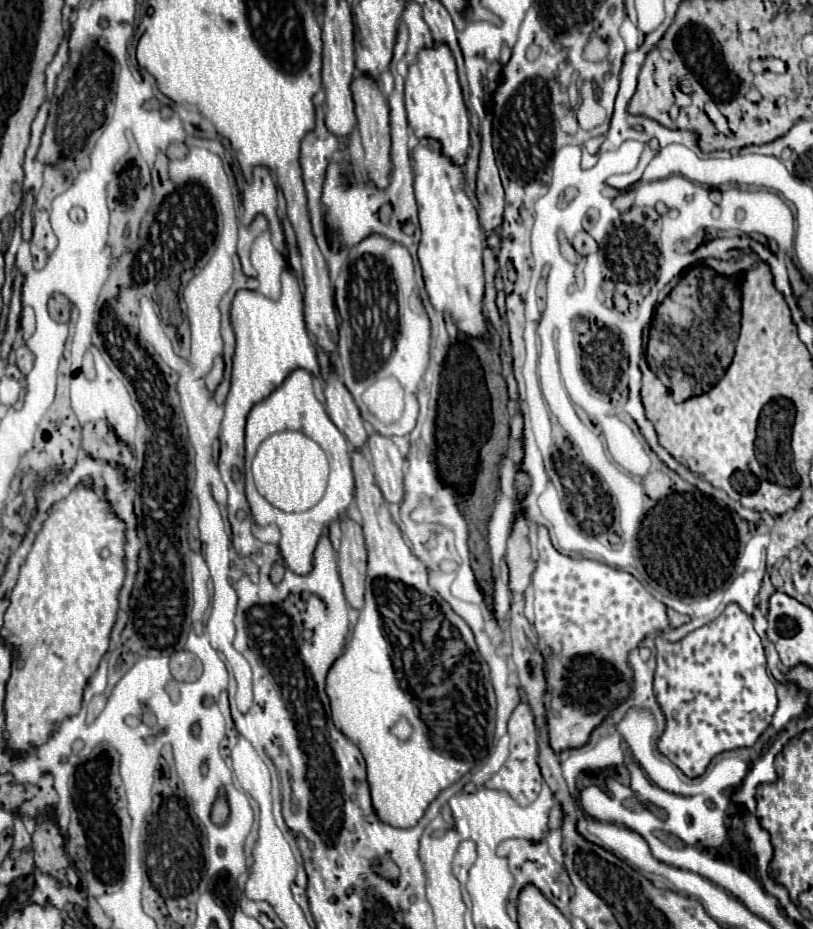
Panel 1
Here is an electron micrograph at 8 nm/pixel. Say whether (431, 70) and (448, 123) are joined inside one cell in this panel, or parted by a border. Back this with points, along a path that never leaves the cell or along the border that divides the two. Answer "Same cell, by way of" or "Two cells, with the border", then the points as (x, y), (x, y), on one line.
Same cell, by way of (444, 109), (449, 122)

